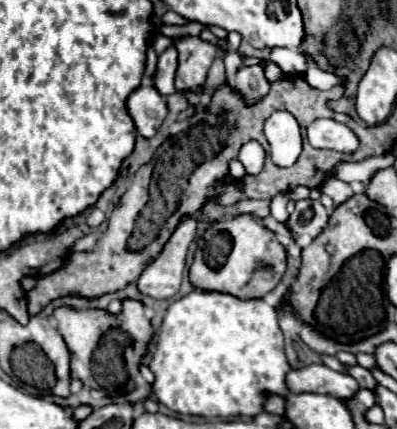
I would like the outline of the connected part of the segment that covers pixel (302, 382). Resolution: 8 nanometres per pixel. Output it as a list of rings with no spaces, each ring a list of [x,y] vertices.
[[[309,365],[289,371],[287,387],[291,393],[327,393],[337,399],[347,399],[355,395],[359,383],[351,375],[333,371],[327,365]]]

